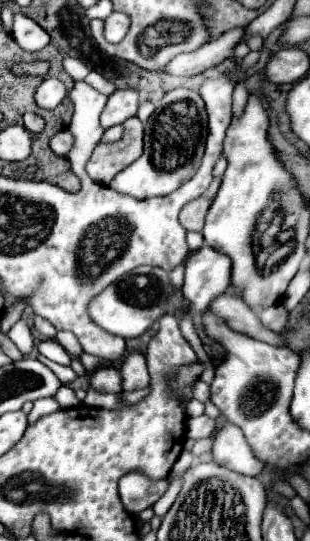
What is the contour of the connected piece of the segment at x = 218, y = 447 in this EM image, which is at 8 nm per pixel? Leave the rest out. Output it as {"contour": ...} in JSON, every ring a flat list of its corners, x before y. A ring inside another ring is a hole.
{"contour":[[226,424,222,430,218,430,214,438,212,456,216,464,238,474,258,476,264,470,264,462,254,456,252,448,242,436,242,430,234,424]]}

